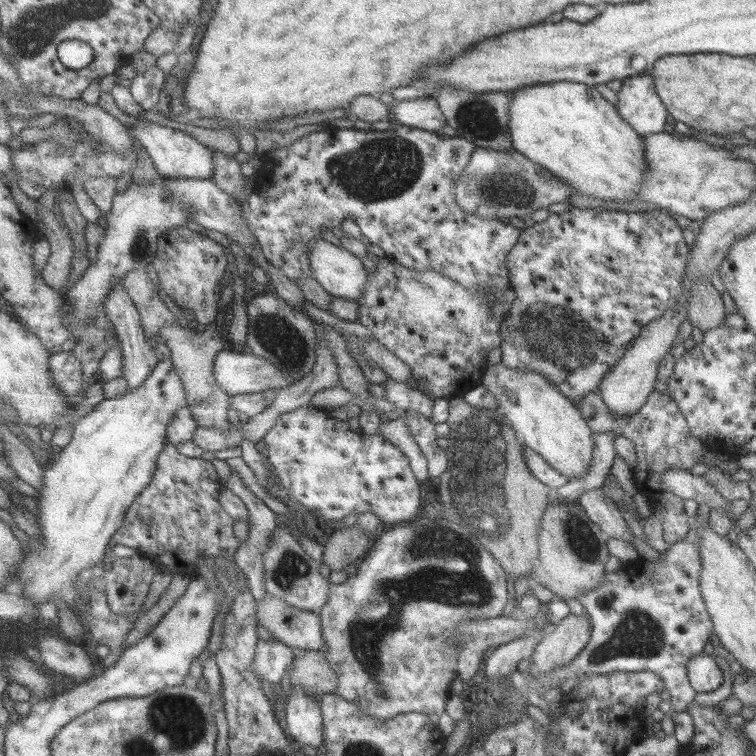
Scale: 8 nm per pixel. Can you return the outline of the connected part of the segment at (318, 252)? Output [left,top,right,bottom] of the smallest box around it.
[309,237,369,301]

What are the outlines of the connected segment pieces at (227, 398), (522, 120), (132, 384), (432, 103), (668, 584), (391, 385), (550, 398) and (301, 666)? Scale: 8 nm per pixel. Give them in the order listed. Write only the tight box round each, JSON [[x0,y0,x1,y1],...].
[[160,322,232,430],[510,81,647,203],[106,281,160,390],[391,97,447,133],[528,506,713,713],[383,377,433,423],[483,362,593,480],[290,650,339,696]]

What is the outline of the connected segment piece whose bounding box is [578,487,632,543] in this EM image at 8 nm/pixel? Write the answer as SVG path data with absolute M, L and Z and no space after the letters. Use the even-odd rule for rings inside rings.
M599 487L583 491L578 502L589 520L596 523L609 538L631 543L631 528L623 520L617 505L609 497L605 497Z

